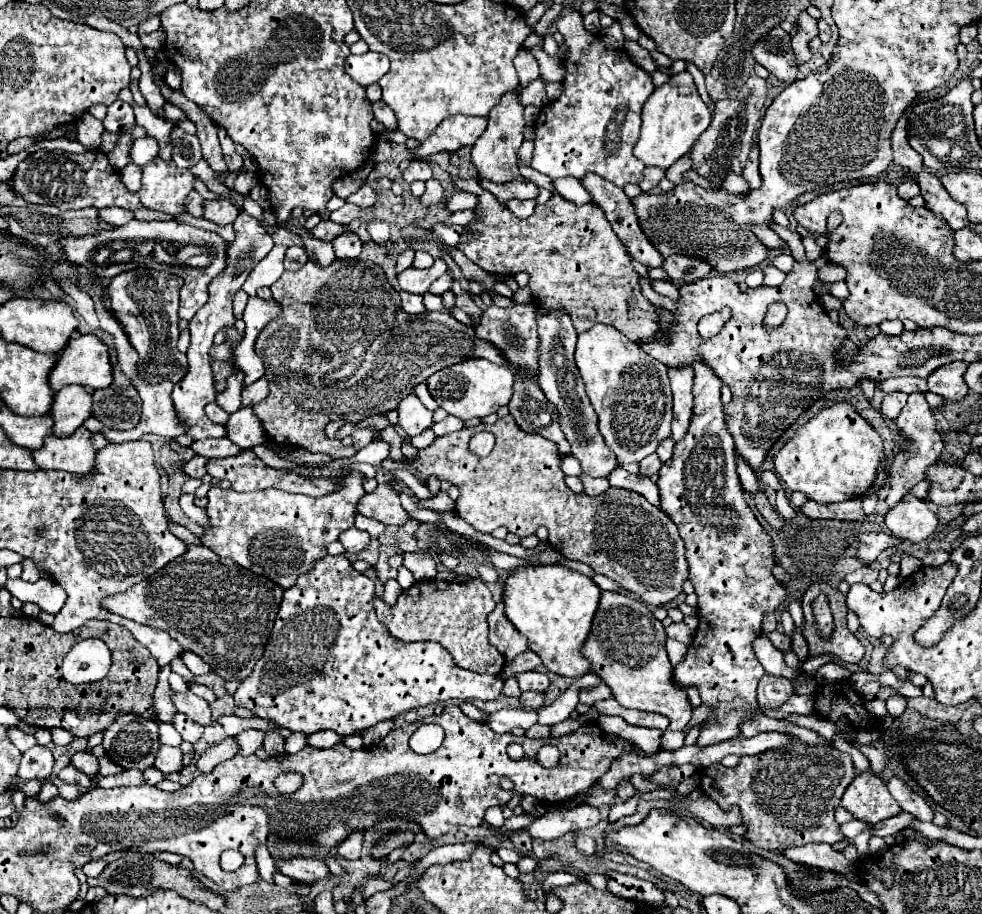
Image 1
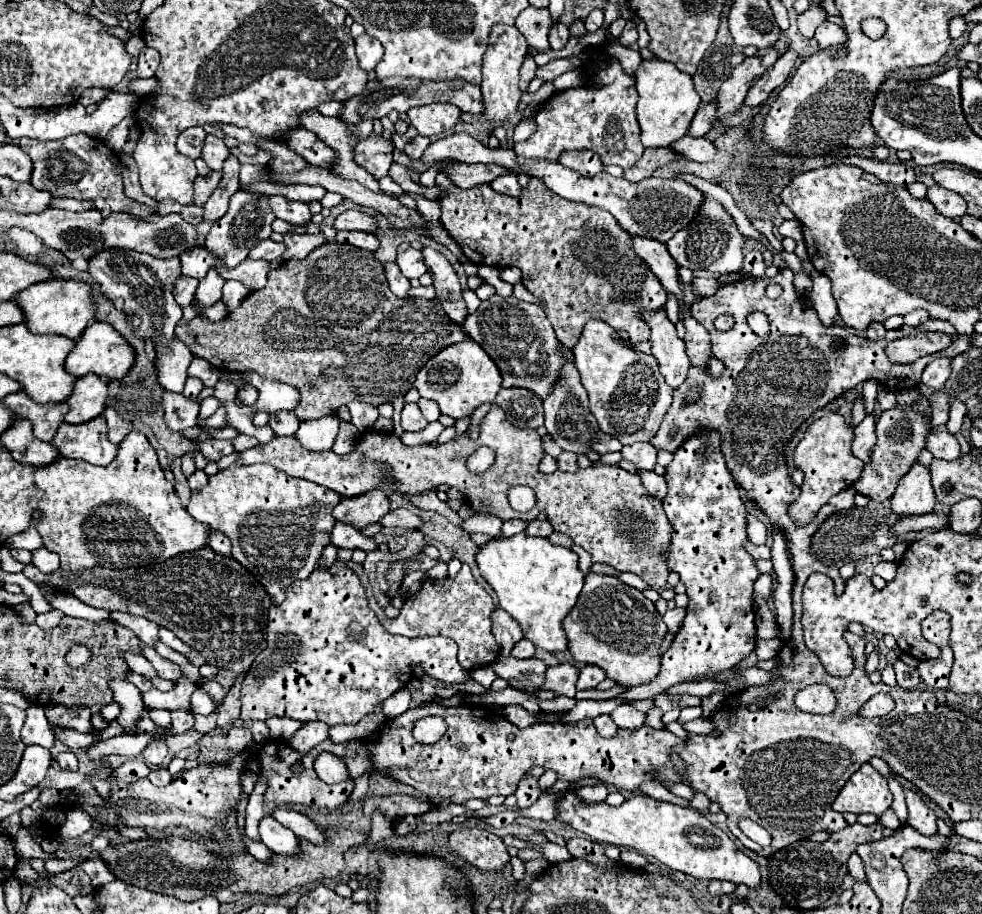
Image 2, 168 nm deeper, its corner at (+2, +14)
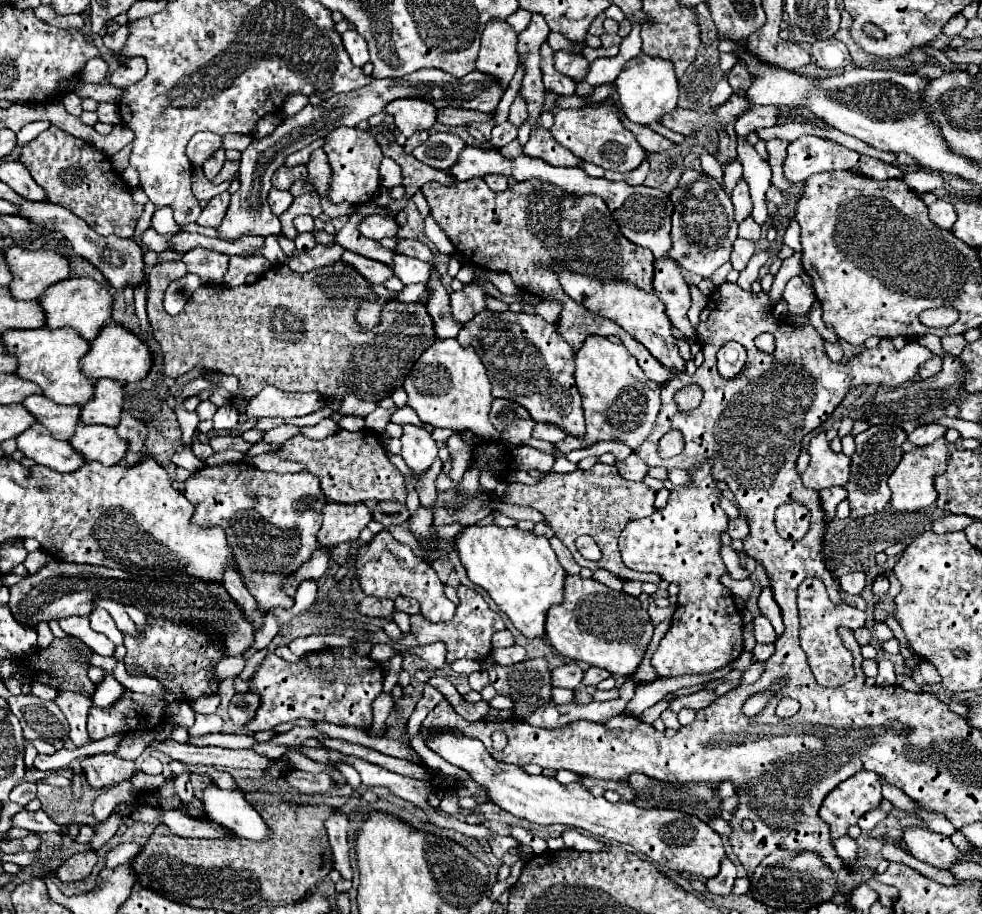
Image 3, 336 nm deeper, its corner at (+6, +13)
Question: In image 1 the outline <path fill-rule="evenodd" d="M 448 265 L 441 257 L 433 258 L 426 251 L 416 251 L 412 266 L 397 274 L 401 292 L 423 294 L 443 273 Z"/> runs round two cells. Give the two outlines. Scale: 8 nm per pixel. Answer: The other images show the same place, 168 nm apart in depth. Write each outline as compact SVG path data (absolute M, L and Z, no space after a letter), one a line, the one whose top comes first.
M416 251L414 260L412 262L412 267L416 269L429 269L429 267L432 267L432 264L434 263L434 258L430 253L426 251Z
M441 257L434 258L434 263L429 269L416 269L412 266L409 269L397 274L398 284L401 292L423 294L443 273L446 273L448 265Z

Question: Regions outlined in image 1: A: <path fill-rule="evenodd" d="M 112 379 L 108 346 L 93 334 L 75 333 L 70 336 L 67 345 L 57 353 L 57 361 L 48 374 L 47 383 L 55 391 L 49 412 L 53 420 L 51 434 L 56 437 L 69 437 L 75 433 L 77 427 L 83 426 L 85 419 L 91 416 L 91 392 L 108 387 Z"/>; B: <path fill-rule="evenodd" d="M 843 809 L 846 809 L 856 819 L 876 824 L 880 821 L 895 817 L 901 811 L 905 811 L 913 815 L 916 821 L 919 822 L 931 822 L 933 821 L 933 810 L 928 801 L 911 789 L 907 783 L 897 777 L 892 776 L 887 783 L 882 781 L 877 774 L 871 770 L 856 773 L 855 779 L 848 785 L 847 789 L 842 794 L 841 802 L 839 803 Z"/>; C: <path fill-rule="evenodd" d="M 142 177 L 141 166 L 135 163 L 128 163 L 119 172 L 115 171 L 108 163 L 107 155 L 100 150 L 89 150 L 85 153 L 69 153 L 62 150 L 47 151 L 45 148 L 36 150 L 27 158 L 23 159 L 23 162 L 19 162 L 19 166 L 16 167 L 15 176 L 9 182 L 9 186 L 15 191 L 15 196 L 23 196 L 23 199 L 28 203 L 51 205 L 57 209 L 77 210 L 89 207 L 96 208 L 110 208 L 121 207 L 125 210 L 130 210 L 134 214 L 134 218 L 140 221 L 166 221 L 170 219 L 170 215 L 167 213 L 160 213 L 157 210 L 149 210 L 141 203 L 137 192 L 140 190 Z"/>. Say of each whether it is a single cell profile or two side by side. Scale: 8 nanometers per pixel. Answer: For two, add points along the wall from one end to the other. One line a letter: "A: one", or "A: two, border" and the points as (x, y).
A: two, border (91, 391), (80, 384), (72, 384), (63, 386), (55, 392)
B: two, border (887, 783), (889, 793), (901, 810)
C: two, border (119, 172), (118, 174), (123, 184), (130, 191), (136, 192)

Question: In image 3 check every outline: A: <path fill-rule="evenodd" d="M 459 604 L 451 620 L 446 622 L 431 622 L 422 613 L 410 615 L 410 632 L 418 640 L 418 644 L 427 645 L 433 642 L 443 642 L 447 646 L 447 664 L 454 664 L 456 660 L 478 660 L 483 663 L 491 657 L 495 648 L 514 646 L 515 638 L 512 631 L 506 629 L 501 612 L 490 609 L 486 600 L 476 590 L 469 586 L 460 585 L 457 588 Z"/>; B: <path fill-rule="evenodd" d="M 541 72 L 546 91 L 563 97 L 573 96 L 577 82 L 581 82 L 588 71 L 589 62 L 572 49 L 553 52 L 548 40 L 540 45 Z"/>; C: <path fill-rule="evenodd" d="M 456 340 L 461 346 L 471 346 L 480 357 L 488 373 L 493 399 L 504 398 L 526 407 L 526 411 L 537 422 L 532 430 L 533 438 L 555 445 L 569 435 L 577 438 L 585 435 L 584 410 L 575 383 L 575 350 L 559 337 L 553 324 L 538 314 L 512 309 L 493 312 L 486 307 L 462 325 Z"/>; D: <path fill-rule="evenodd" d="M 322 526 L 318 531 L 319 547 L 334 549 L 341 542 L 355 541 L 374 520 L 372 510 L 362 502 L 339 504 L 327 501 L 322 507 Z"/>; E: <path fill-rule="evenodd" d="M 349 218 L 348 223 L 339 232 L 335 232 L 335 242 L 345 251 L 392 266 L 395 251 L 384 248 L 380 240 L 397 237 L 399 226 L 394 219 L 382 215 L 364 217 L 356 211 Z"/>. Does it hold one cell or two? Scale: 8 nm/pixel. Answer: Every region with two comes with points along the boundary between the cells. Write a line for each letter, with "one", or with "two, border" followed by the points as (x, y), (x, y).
A: two, border (505, 629), (498, 630), (491, 637), (490, 640), (493, 648)
B: two, border (554, 52), (552, 57), (555, 69), (559, 73), (567, 75), (576, 83)
C: two, border (537, 423), (539, 421), (546, 421), (561, 427), (569, 434)
D: one
E: two, border (365, 217), (357, 224), (357, 229), (366, 237), (372, 237), (379, 241)

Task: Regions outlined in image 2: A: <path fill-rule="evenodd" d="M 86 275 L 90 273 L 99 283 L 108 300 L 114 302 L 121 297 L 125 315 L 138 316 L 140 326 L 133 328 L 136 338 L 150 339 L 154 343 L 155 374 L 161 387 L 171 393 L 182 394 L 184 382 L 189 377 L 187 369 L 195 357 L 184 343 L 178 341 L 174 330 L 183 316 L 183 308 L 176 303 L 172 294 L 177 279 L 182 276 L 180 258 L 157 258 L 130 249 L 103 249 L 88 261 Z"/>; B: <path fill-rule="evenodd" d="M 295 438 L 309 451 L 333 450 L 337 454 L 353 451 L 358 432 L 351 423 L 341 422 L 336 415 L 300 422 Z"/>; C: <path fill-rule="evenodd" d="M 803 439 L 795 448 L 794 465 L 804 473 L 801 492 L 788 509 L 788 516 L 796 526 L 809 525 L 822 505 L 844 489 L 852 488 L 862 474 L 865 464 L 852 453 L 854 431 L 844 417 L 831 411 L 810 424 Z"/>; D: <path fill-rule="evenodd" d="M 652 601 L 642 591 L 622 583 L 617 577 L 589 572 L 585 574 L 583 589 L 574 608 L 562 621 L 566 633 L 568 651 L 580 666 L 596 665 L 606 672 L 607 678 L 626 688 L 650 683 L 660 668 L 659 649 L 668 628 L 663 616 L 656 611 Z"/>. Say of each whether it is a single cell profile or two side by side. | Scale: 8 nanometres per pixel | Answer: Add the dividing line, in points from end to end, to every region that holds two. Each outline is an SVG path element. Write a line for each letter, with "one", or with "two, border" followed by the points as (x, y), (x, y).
A: one
B: two, border (341, 422), (338, 426), (332, 449)
C: one
D: one

